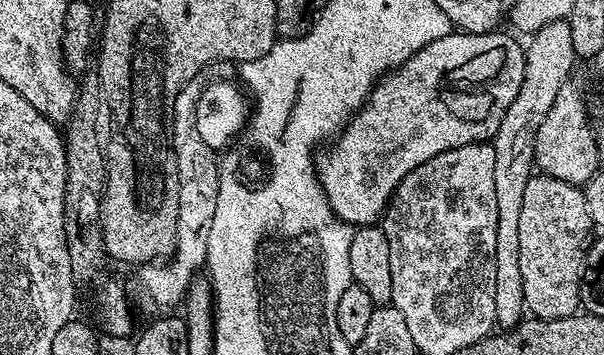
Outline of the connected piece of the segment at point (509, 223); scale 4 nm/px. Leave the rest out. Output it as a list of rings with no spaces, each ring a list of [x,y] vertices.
[[[562,20],[547,23],[531,34],[529,46],[524,47],[525,67],[523,68],[523,84],[519,84],[519,96],[511,100],[511,108],[503,116],[499,124],[499,132],[491,139],[495,148],[495,208],[499,208],[499,224],[495,224],[495,316],[496,325],[501,328],[512,328],[522,321],[526,313],[523,296],[523,276],[519,272],[519,215],[523,204],[523,191],[527,188],[527,180],[535,173],[533,149],[539,124],[543,124],[543,116],[551,112],[551,104],[555,104],[555,96],[559,96],[559,88],[570,81],[573,65],[579,62],[573,44],[571,44],[571,28],[568,21]]]

